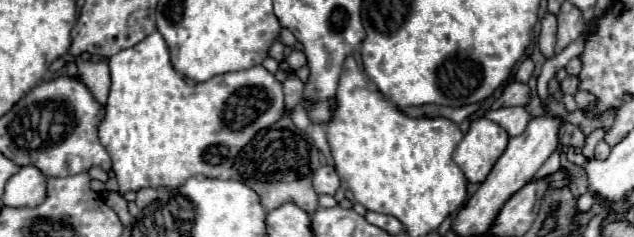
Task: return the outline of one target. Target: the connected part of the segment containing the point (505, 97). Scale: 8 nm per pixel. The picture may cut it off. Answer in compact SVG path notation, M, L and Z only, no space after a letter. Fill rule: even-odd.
M511 82L503 90L501 98L493 104L493 108L501 108L501 106L525 106L529 102L529 98L531 98L529 84L525 84L525 82Z

